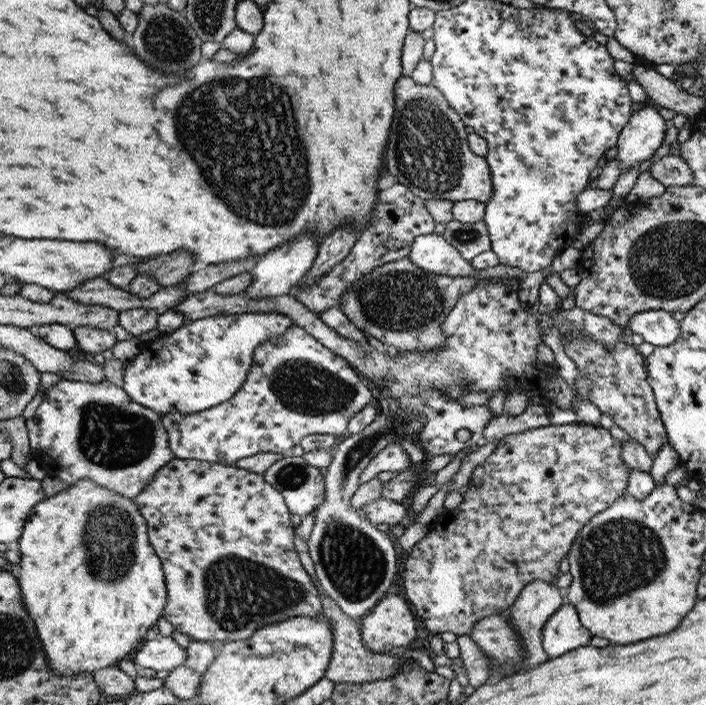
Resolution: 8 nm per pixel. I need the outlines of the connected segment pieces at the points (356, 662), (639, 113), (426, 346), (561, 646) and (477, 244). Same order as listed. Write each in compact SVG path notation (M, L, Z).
M319 593L322 600L322 613L330 619L332 623L332 635L334 635L334 644L332 644L332 656L330 658L329 669L324 678L337 683L362 684L364 682L374 682L384 678L398 675L408 664L415 662L414 659L408 659L403 654L392 654L370 652L366 646L363 646L361 630L358 629L359 621L348 617L342 612L342 609L336 605L329 595Z
M655 103L635 107L630 122L620 131L617 140L616 159L620 161L620 172L654 159L668 128L666 119L658 112Z
M409 257L374 268L342 294L340 308L348 320L364 334L404 352L430 352L446 346L442 322L456 306L458 298L487 279L440 275L424 271Z
M564 604L546 621L541 632L543 648L549 658L556 658L590 644L592 634L582 626L572 604Z
M452 219L445 225L442 236L467 261L471 261L475 256L491 249L489 230L483 220L474 223L463 223Z

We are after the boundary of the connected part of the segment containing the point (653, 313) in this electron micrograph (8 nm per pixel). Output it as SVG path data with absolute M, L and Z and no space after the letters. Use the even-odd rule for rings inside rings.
M644 310L630 318L628 327L636 334L640 334L646 342L657 347L674 344L682 329L680 323L666 310Z

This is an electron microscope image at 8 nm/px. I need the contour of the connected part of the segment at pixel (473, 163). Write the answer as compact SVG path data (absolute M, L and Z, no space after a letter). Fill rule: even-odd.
M409 76L396 80L396 114L388 140L386 164L388 172L398 178L418 198L424 200L448 199L453 203L475 200L486 204L492 197L492 176L484 157L474 154L469 147L468 132L459 114L449 105L445 96L434 86L419 85Z

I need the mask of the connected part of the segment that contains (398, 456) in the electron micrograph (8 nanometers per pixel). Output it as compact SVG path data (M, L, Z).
M394 443L383 448L372 461L362 470L360 484L368 482L381 472L398 472L412 465L411 455L406 449L405 443Z

